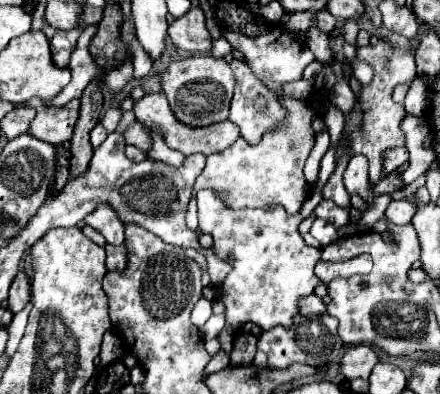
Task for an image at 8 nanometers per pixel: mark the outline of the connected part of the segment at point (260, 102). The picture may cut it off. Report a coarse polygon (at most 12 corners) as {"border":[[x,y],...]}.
{"border":[[232,60],[236,90],[228,120],[258,144],[284,120],[276,92]]}

